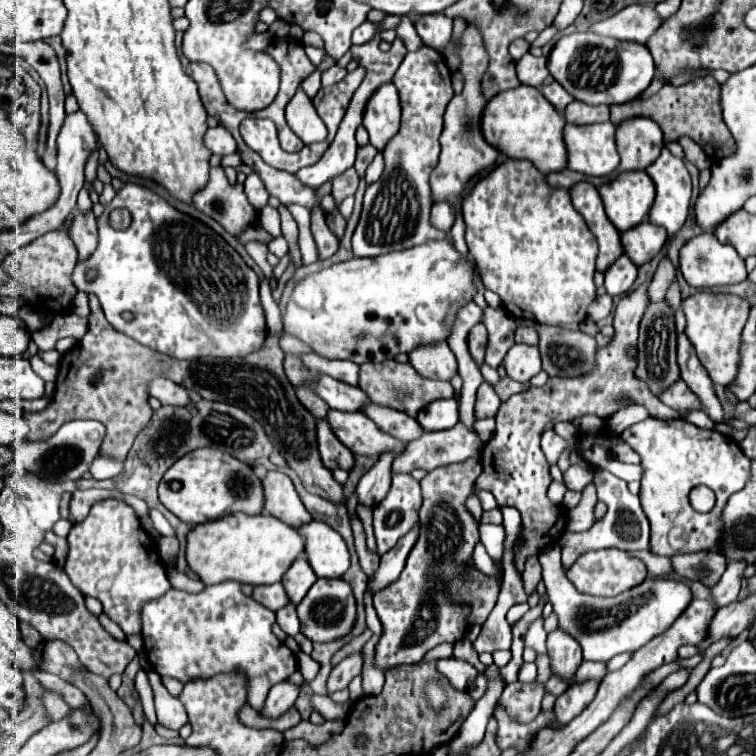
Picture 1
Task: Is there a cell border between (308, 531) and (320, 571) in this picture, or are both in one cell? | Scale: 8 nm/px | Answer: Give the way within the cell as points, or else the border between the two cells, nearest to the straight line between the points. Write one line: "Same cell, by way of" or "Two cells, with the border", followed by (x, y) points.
Same cell, by way of (317, 551)

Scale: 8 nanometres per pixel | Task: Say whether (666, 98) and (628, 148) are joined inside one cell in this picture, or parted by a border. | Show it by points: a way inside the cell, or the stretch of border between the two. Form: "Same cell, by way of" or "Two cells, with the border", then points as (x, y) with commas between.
Two cells, with the border (616, 126), (627, 119), (638, 116), (652, 119), (663, 132), (665, 144)

